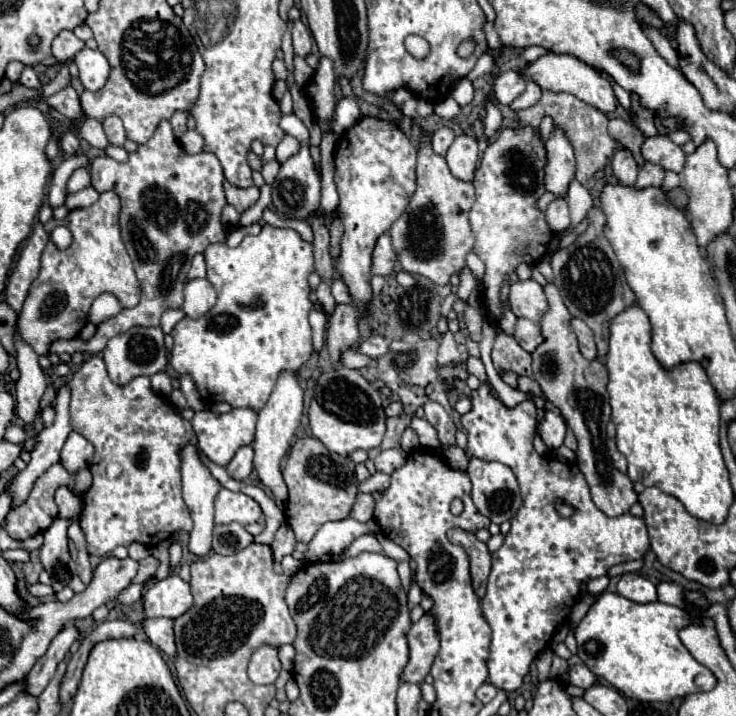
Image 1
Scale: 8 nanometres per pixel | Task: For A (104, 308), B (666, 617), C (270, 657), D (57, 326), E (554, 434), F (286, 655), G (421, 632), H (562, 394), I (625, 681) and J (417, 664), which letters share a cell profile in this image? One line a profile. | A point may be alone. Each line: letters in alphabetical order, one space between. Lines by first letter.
A
B I
C
D
E
F
G J
H

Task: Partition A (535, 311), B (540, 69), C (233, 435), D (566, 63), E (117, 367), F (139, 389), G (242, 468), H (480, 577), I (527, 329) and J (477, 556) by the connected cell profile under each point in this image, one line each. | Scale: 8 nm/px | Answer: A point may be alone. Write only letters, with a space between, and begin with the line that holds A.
A
B D
C
E
F
G
H J
I

